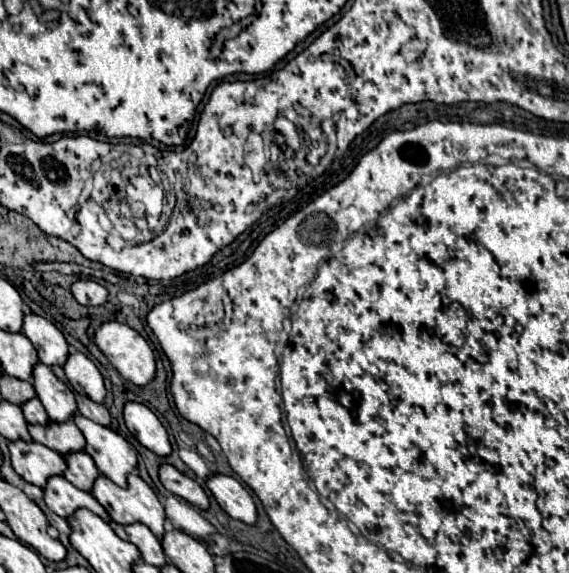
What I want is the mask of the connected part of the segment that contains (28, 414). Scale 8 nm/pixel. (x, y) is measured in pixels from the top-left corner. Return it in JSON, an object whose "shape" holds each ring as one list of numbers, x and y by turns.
{"shape":[[37,397,25,401,25,403,21,405,21,409,23,409,23,415,25,415,25,419,27,419,29,423,41,423,41,425,43,425,43,423,49,421,47,411,45,411,45,407,41,405,41,401,39,401]]}

